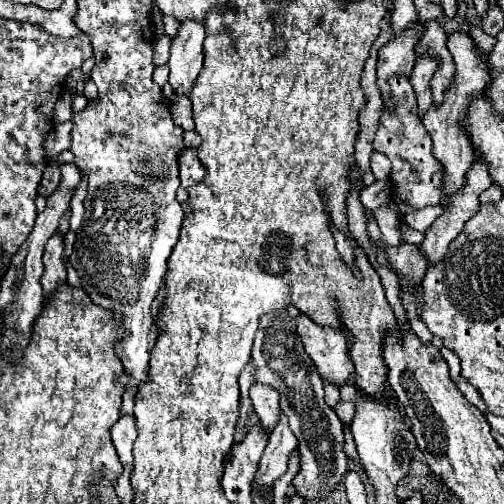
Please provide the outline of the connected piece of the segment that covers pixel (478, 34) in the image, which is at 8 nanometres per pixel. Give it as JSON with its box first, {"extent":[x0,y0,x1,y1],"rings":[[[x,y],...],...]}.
{"extent":[469,24,496,55],"rings":[[[469,24],[470,27],[470,35],[472,35],[472,38],[474,39],[474,41],[476,42],[477,46],[479,47],[479,49],[489,55],[493,48],[494,45],[496,43],[496,38],[486,34],[482,28],[473,25],[473,24]]]}

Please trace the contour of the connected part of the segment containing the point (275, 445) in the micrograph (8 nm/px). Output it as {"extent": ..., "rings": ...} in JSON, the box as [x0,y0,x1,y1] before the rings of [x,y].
{"extent":[252,413,298,489],"rings":[[[280,413],[280,423],[274,427],[272,435],[268,437],[268,445],[258,463],[252,483],[256,487],[272,489],[274,481],[280,479],[288,471],[288,461],[290,461],[292,451],[296,451],[296,447],[298,447],[298,439],[290,431],[286,415]]]}

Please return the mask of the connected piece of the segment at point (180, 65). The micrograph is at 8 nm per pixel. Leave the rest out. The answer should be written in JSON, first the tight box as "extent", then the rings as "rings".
{"extent":[168,19,204,95],"rings":[[[186,19],[180,23],[178,35],[172,39],[170,47],[170,79],[168,83],[174,87],[174,91],[188,95],[204,61],[202,53],[202,41],[204,41],[204,23]]]}

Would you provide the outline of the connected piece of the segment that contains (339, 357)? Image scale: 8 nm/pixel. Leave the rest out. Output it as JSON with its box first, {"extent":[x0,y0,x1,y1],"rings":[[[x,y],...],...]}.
{"extent":[296,313,354,385],"rings":[[[300,313],[296,317],[296,325],[304,349],[316,363],[320,375],[336,385],[346,383],[354,373],[354,363],[348,355],[346,337],[342,335],[342,331],[336,327],[322,327],[314,323],[306,313]]]}

